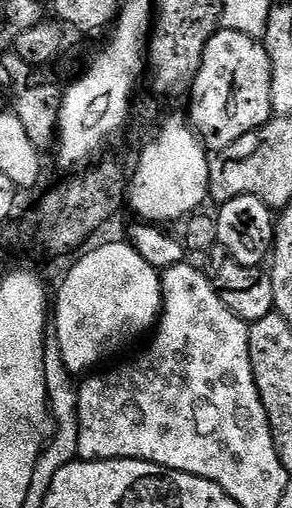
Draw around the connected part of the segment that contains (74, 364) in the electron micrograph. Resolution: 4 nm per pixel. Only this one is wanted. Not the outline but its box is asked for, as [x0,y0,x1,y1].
[55,242,161,373]

